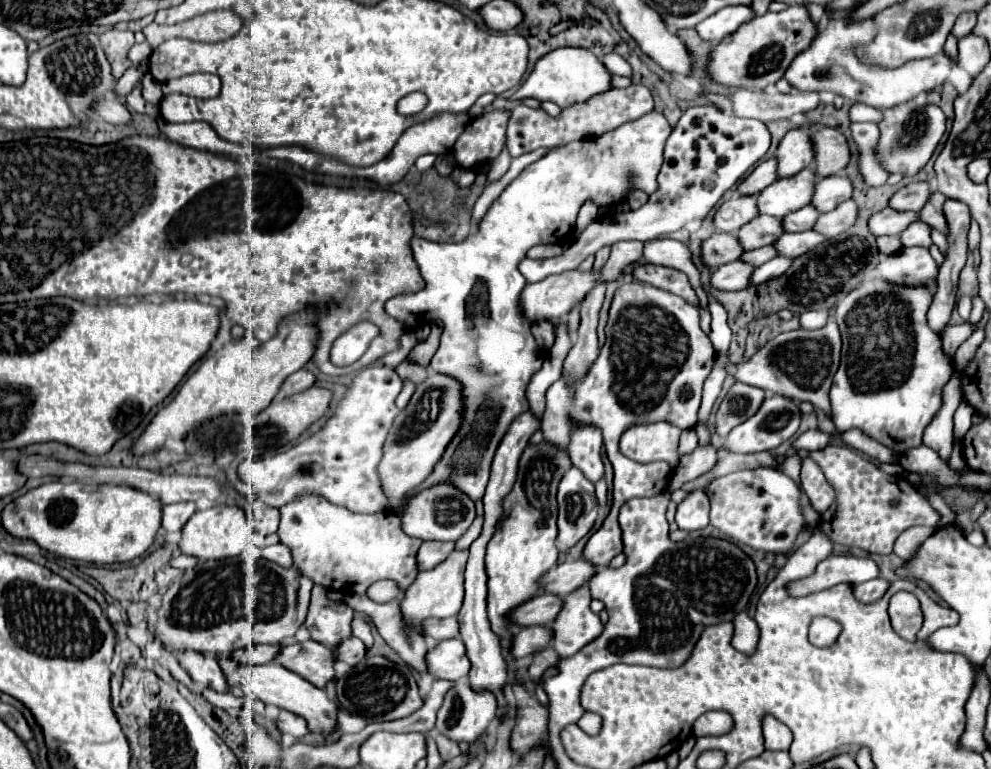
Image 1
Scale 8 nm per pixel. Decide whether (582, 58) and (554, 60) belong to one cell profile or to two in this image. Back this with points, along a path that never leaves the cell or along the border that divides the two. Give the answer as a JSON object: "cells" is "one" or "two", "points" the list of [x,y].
{"cells":"one","points":[[568,63]]}

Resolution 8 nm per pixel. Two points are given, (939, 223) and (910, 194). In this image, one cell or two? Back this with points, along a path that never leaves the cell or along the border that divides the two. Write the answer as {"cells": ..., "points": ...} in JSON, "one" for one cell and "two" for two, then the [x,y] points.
{"cells":"two","points":[[918,213],[924,207],[924,204],[927,202],[928,196],[930,196],[930,194],[932,193],[932,188],[934,186]]}

